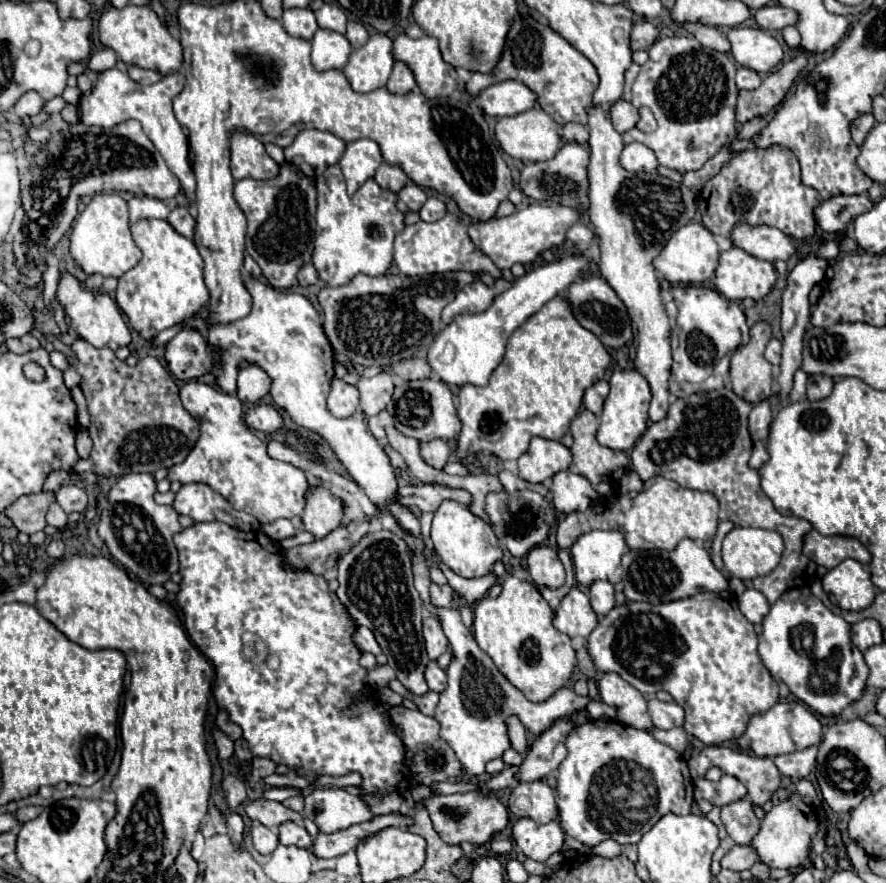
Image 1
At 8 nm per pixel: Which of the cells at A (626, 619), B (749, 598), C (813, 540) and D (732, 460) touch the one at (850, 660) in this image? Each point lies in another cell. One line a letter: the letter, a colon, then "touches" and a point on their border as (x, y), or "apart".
A: touches (764, 663)
B: touches (766, 614)
C: apart
D: touches (788, 590)

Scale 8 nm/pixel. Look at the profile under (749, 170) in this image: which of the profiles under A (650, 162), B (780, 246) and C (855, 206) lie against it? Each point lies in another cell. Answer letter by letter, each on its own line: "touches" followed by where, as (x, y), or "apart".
A: apart
B: touches (762, 224)
C: touches (814, 216)

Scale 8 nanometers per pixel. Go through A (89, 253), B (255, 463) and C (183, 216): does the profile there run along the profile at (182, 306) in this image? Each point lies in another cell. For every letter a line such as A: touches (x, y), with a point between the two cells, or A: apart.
A: touches (138, 247)
B: apart
C: touches (177, 231)

